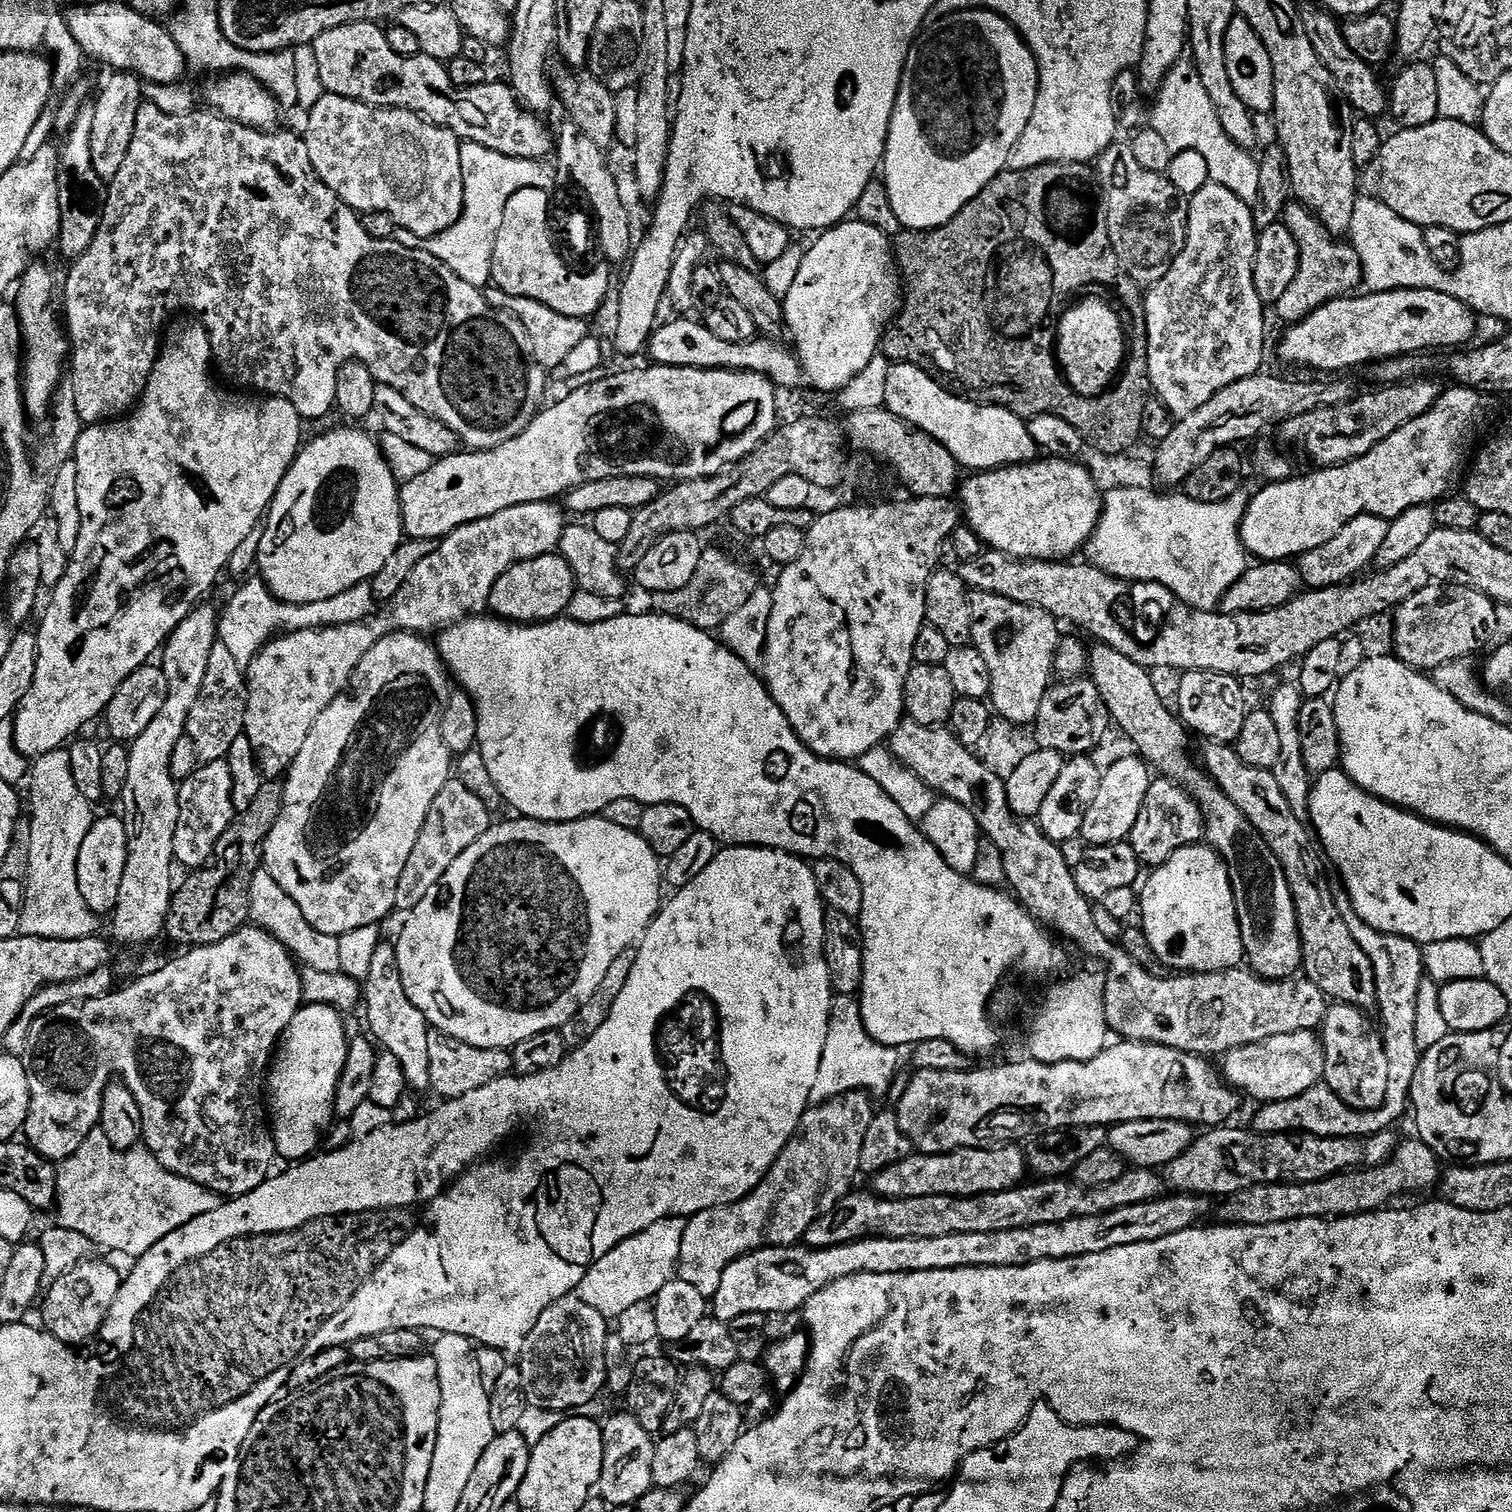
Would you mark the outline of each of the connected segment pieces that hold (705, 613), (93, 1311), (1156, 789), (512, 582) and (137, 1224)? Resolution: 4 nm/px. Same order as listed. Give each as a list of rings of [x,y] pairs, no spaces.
[[[708,546],[703,549],[698,568],[686,586],[669,592],[651,593],[650,600],[657,613],[673,616],[695,628],[716,630],[724,623],[724,617],[734,614],[734,610],[744,605],[746,598],[750,598],[750,594],[754,594],[754,590],[761,587],[761,584],[762,580],[756,577],[754,569],[747,568],[742,561],[735,560],[732,556],[727,556],[722,549]]]
[[[89,1258],[81,1261],[62,1278],[51,1281],[47,1285],[44,1300],[43,1327],[54,1338],[69,1346],[83,1346],[99,1336],[100,1327],[110,1314],[110,1306],[114,1306],[114,1298],[118,1298],[118,1290],[122,1283],[122,1272],[104,1260]]]
[[[1167,778],[1153,779],[1146,790],[1146,798],[1142,798],[1142,810],[1138,810],[1138,819],[1134,821],[1134,830],[1128,835],[1127,843],[1132,845],[1134,854],[1138,854],[1141,865],[1159,866],[1166,863],[1178,850],[1189,848],[1191,844],[1198,844],[1204,840],[1204,815],[1200,803],[1189,794],[1180,784]]]
[[[558,552],[520,560],[499,576],[488,596],[488,606],[501,619],[515,623],[541,623],[557,619],[568,609],[576,591],[575,582],[570,564]]]
[[[102,1129],[95,1130],[56,1170],[54,1213],[59,1227],[86,1234],[93,1245],[139,1258],[162,1242],[166,1234],[186,1226],[210,1210],[218,1210],[222,1197],[198,1182],[182,1178],[161,1166],[144,1146],[127,1150],[115,1148]]]

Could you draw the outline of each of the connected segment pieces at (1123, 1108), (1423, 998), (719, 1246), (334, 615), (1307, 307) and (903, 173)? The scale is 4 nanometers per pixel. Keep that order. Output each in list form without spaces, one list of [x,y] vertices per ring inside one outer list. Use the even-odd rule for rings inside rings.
[[[1124,1040],[1109,1043],[1104,1051],[1085,1061],[1039,1064],[1036,1060],[1024,1058],[1021,1064],[1000,1064],[997,1068],[973,1067],[966,1072],[919,1070],[915,1073],[916,1077],[905,1086],[900,1105],[895,1105],[894,1111],[913,1149],[925,1156],[957,1152],[959,1148],[1020,1142],[1037,1130],[1099,1124],[1111,1126],[1150,1118],[1185,1120],[1190,1125],[1198,1126],[1200,1123],[1208,1124],[1204,1126],[1220,1126],[1231,1121],[1228,1119],[1235,1114],[1241,1097],[1235,1088],[1225,1083],[1221,1073],[1217,1069],[1215,1072],[1208,1064],[1211,1063],[1205,1057],[1192,1056],[1177,1048]]]
[[[1450,938],[1446,942],[1430,942],[1423,945],[1422,951],[1427,978],[1418,986],[1418,1014],[1414,1025],[1414,1038],[1421,1050],[1427,1050],[1438,1046],[1438,1042],[1442,1042],[1442,1038],[1450,1035],[1450,1029],[1446,1026],[1446,1017],[1442,1014],[1441,986],[1455,980],[1481,979],[1484,976],[1484,967],[1479,943],[1472,940]]]
[[[861,1090],[843,1092],[832,1100],[825,1100],[809,1107],[800,1119],[796,1133],[790,1142],[778,1154],[774,1166],[765,1174],[764,1180],[749,1196],[736,1204],[723,1204],[710,1210],[697,1212],[687,1217],[688,1225],[682,1234],[682,1250],[678,1265],[679,1279],[690,1282],[690,1286],[698,1289],[698,1294],[711,1298],[718,1290],[718,1282],[722,1282],[722,1274],[730,1262],[734,1262],[747,1252],[756,1252],[759,1248],[787,1248],[803,1241],[806,1230],[820,1217],[853,1191],[856,1176],[861,1175],[860,1159],[862,1158],[862,1142],[866,1139],[866,1129],[874,1115],[873,1097]]]
[[[256,574],[249,575],[241,584],[244,585],[229,598],[224,612],[222,608],[218,616],[219,643],[230,649],[234,662],[241,666],[251,664],[252,659],[269,640],[285,632],[297,632],[306,628],[329,628],[334,624],[358,624],[367,620],[378,608],[371,583],[350,586],[350,590],[334,594],[334,598],[322,598],[322,602],[305,604],[291,604],[278,599]]]
[[[1289,202],[1285,205],[1282,222],[1290,230],[1290,234],[1294,234],[1294,242],[1298,242],[1300,261],[1298,274],[1294,274],[1294,282],[1290,282],[1286,294],[1278,298],[1274,312],[1285,320],[1285,325],[1291,326],[1318,310],[1318,306],[1355,293],[1359,289],[1356,287],[1361,287],[1364,271],[1351,243],[1344,241],[1343,244],[1340,241],[1343,239],[1326,230],[1326,226],[1322,226],[1322,222],[1305,204]]]
[[[967,8],[964,12],[955,12],[949,16],[933,19],[921,31],[912,43],[912,49],[908,51],[908,57],[904,63],[904,73],[900,79],[898,98],[894,102],[894,114],[890,118],[888,141],[884,147],[882,161],[882,181],[888,190],[894,213],[905,229],[913,232],[927,232],[929,228],[937,228],[950,222],[950,218],[958,215],[969,202],[976,198],[979,192],[985,191],[991,185],[994,177],[1008,168],[1010,154],[1014,150],[1018,138],[1022,138],[1022,134],[1030,122],[1030,114],[1034,114],[1034,106],[1038,102],[1039,85],[1040,71],[1036,65],[1034,54],[1029,50],[1028,44],[1020,37],[1013,24],[996,12],[988,12],[985,8]]]

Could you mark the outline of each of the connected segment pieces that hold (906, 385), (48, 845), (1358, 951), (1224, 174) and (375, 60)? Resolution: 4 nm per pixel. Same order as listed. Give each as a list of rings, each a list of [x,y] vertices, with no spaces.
[[[892,364],[890,378],[886,378],[884,407],[898,414],[898,418],[918,426],[918,430],[926,430],[930,438],[942,442],[964,470],[990,472],[993,468],[1027,464],[1038,456],[1038,447],[1027,423],[1012,409],[982,404],[949,392],[933,376],[913,364]]]
[[[67,751],[43,753],[35,761],[34,774],[35,770],[36,777],[32,780],[30,858],[28,878],[24,886],[24,909],[20,915],[19,935],[55,940],[77,940],[95,936],[101,931],[99,929],[101,917],[94,910],[90,910],[90,906],[86,906],[86,898],[82,898],[82,890],[78,890],[78,850],[86,834],[90,834],[92,829],[94,806],[82,794],[82,790],[78,790],[78,782],[74,782]]]
[[[1208,742],[1203,746],[1202,764],[1208,775],[1224,791],[1226,798],[1230,798],[1230,802],[1234,802],[1234,806],[1238,806],[1238,810],[1246,814],[1246,818],[1258,830],[1266,846],[1270,846],[1286,874],[1286,882],[1294,898],[1294,910],[1298,914],[1300,945],[1304,955],[1303,975],[1314,982],[1314,986],[1318,986],[1318,990],[1322,990],[1329,1001],[1352,1004],[1355,1008],[1365,1010],[1375,1009],[1374,966],[1366,950],[1362,950],[1362,946],[1354,942],[1354,934],[1350,934],[1350,926],[1346,926],[1346,918],[1342,918],[1338,902],[1334,902],[1334,884],[1333,881],[1328,881],[1329,869],[1326,867],[1325,857],[1309,825],[1300,820],[1294,810],[1290,810],[1290,802],[1286,802],[1282,795],[1278,778],[1274,778],[1271,768],[1259,769],[1258,766],[1247,765],[1231,744]]]
[[[1188,58],[1179,60],[1167,72],[1155,96],[1157,100],[1149,123],[1161,135],[1172,154],[1182,153],[1187,149],[1201,154],[1206,161],[1211,183],[1226,186],[1249,206],[1255,204],[1259,187],[1259,161],[1251,151],[1236,144],[1222,129],[1217,108],[1202,85],[1195,63]]]
[[[355,20],[352,24],[334,26],[334,30],[326,30],[312,41],[310,46],[291,49],[294,58],[294,83],[298,85],[298,105],[301,109],[312,108],[326,93],[363,100],[365,104],[373,104],[375,108],[404,108],[408,112],[416,112],[425,120],[440,128],[448,128],[461,141],[470,144],[481,144],[498,154],[506,154],[516,158],[538,160],[547,157],[554,148],[554,132],[543,124],[537,113],[529,112],[507,83],[492,84],[485,82],[478,86],[458,86],[450,82],[447,67],[441,61],[423,54],[403,56],[390,50],[390,42],[386,42],[386,31],[379,28],[379,23],[371,20]]]

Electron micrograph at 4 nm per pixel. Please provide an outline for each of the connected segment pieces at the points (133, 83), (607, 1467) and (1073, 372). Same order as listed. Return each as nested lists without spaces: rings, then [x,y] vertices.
[[[132,72],[107,73],[109,76],[100,84],[100,93],[92,104],[94,110],[94,130],[90,130],[90,158],[94,160],[94,170],[106,182],[110,182],[122,170],[130,142],[134,138],[134,122],[142,103],[142,81]]]
[[[627,1410],[603,1421],[604,1453],[602,1454],[602,1474],[598,1485],[598,1495],[613,1509],[638,1502],[654,1486],[654,1450],[656,1440],[653,1433],[642,1427],[638,1418]]]
[[[1091,304],[1063,309],[1056,333],[1060,340],[1061,360],[1068,370],[1069,379],[1083,396],[1100,396],[1112,387],[1124,366],[1126,341],[1120,324],[1110,314],[1093,310]]]

